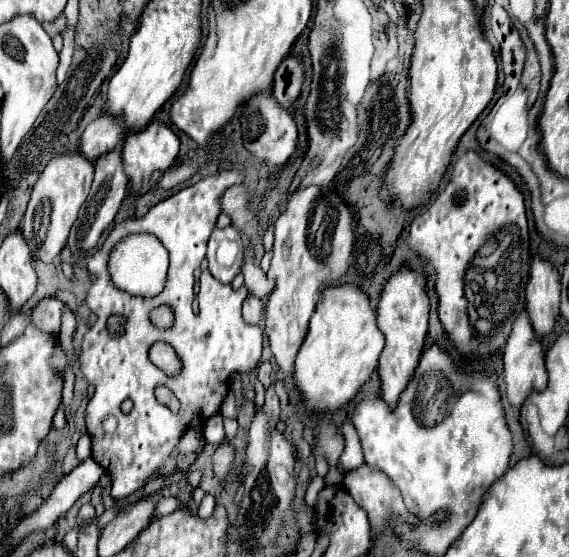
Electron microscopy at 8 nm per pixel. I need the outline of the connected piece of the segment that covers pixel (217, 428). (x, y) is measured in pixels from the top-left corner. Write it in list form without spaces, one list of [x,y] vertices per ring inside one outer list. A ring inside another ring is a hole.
[[[217,413],[205,423],[205,429],[203,429],[203,437],[207,443],[221,443],[225,438],[225,431],[223,425],[224,417]]]

